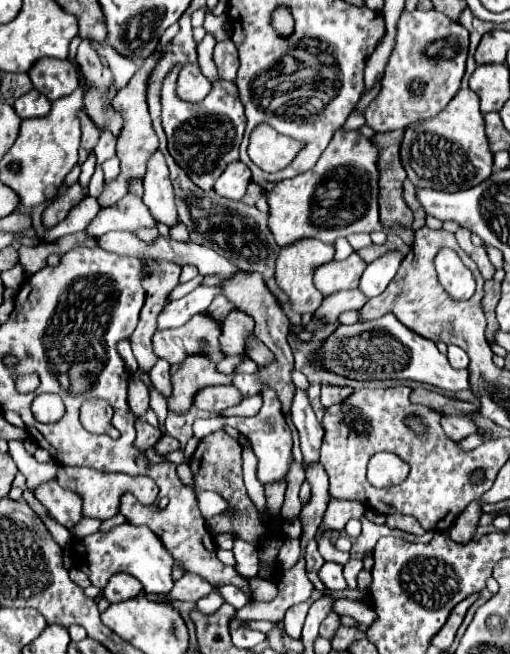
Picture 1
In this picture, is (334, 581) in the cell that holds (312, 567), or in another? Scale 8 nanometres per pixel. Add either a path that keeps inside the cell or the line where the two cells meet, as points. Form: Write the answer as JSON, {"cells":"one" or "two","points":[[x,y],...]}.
{"cells":"two","points":[[325,562],[322,565],[322,568],[318,571],[318,575],[320,576],[320,581],[322,581],[323,588],[325,588],[326,591]]}

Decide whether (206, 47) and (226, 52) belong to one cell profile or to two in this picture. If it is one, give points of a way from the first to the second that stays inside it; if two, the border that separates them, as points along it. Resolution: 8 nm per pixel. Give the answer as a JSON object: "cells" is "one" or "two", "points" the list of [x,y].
{"cells":"two","points":[[217,42],[213,52],[213,58],[214,63],[218,66],[218,71],[221,75],[221,79]]}

